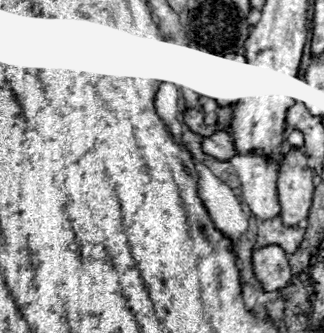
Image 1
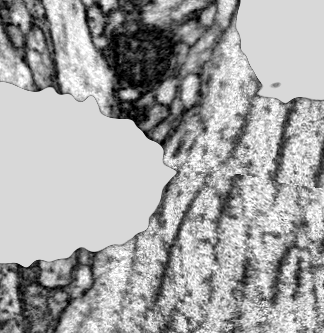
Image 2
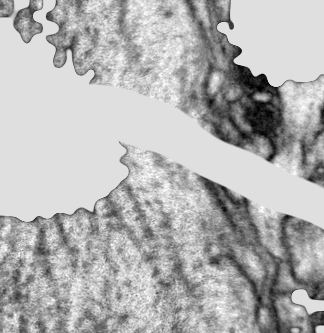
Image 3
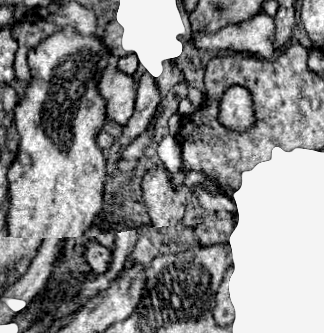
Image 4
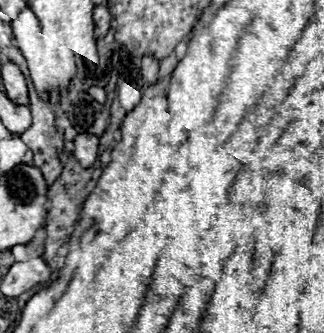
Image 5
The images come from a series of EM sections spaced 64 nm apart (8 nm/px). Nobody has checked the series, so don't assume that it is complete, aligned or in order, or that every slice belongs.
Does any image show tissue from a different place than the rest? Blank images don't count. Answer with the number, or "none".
4

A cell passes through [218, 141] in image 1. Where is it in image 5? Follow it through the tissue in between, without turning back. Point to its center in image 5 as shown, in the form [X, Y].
[86, 145]

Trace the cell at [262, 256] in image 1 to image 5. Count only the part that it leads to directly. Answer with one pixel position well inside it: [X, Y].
[23, 275]

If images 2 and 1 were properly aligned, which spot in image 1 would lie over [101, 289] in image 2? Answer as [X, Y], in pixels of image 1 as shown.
[235, 309]

